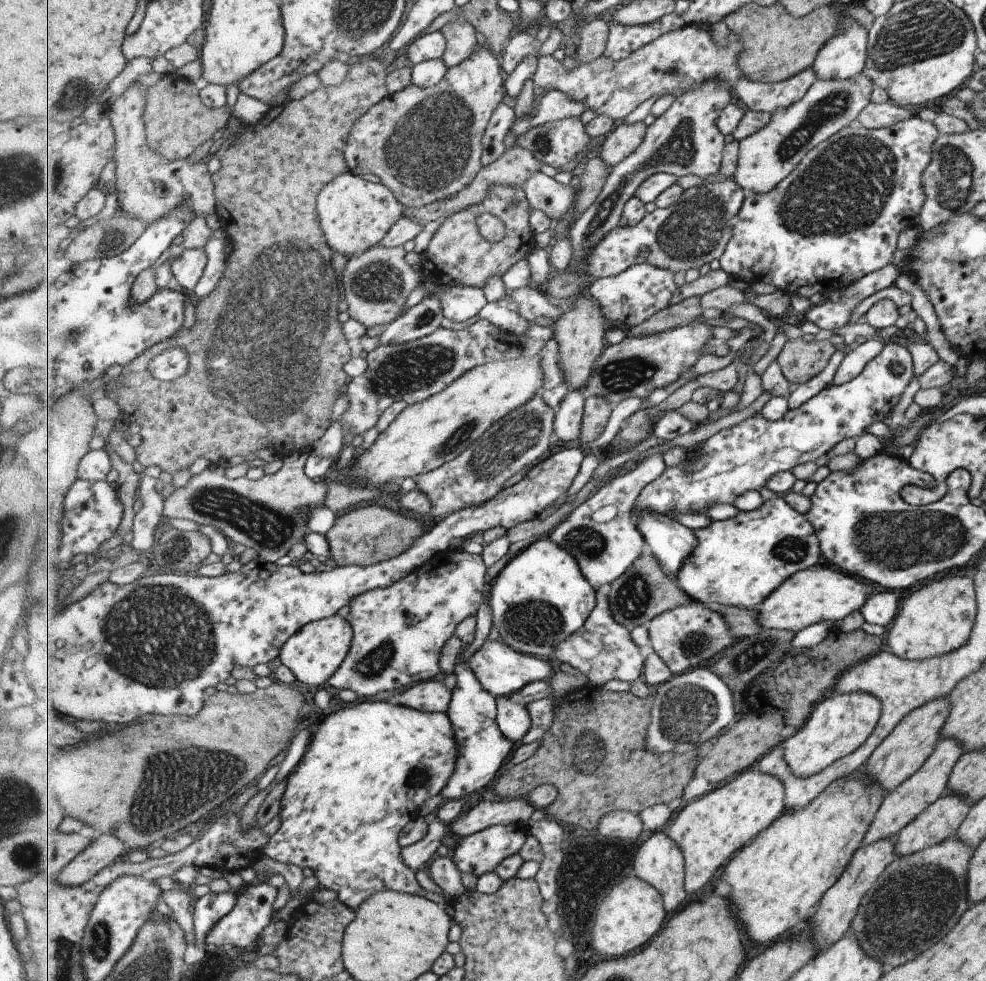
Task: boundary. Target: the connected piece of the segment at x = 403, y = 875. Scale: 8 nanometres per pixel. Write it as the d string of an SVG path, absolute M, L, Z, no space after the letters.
M396 701L361 703L349 708L343 708L323 718L317 726L313 737L308 744L306 753L298 762L295 770L288 778L284 795L282 796L282 806L280 810L280 829L269 839L269 844L264 852L270 860L279 863L289 863L297 865L301 869L312 868L314 876L317 878L318 887L332 890L338 893L338 899L343 900L347 907L356 910L365 900L368 900L377 892L385 890L400 891L403 893L416 894L423 888L415 876L415 872L401 857L403 850L399 844L398 836L401 835L403 828L418 817L421 802L433 798L447 788L449 780L455 774L457 768L457 758L459 758L459 742L457 742L457 732L455 726L449 719L447 713L440 712L421 712L409 706L398 705Z

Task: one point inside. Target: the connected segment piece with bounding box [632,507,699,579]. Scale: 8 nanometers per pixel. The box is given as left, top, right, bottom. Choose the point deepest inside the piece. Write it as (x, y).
(671, 543)

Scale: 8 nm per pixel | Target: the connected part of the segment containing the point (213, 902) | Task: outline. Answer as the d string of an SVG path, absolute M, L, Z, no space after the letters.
M231 890L225 893L208 893L196 900L193 908L193 922L195 922L195 945L207 944L207 936L213 927L237 906L238 892Z

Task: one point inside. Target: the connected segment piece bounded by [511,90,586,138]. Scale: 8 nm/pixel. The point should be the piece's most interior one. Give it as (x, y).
(554, 105)

